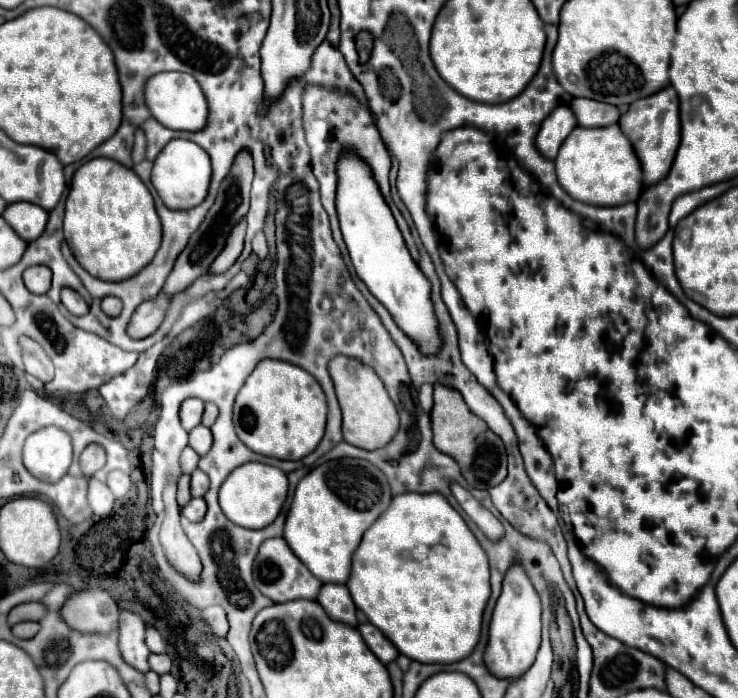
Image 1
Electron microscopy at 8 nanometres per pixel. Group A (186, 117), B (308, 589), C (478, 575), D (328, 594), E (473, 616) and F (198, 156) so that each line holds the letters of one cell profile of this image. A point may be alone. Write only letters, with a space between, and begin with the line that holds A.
A
B
C E
D
F

